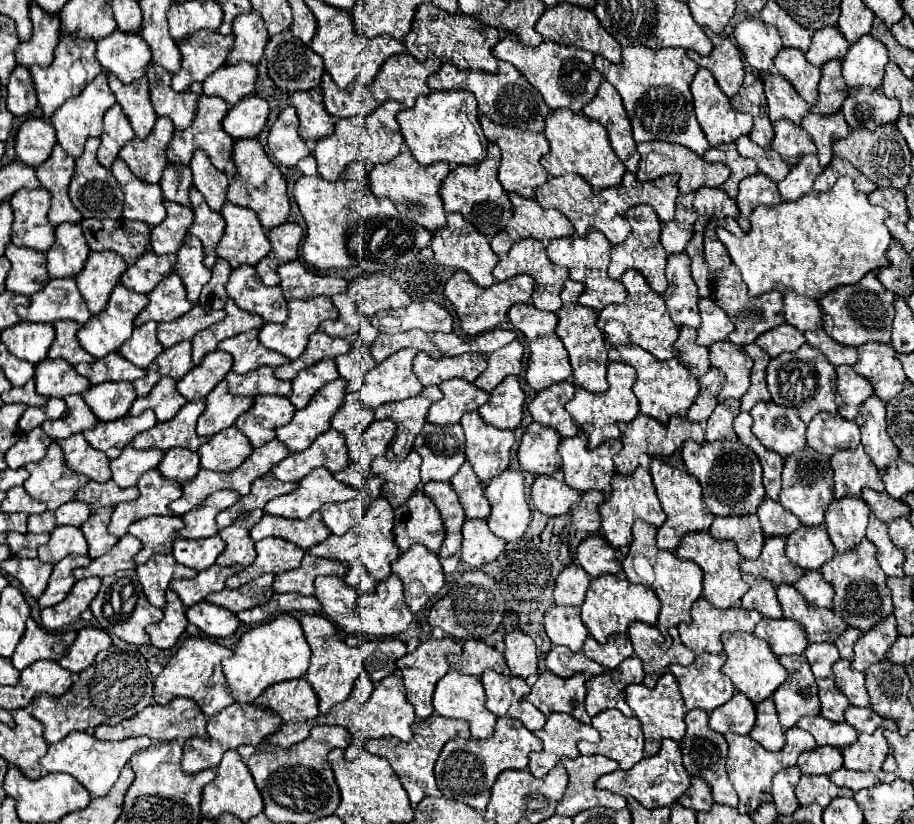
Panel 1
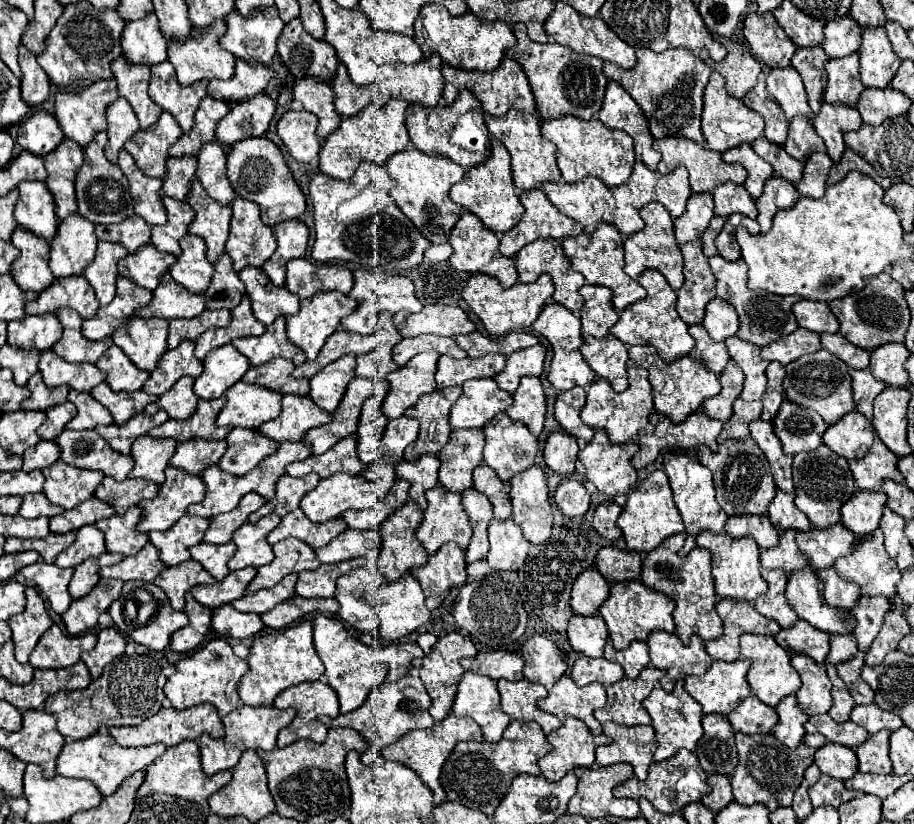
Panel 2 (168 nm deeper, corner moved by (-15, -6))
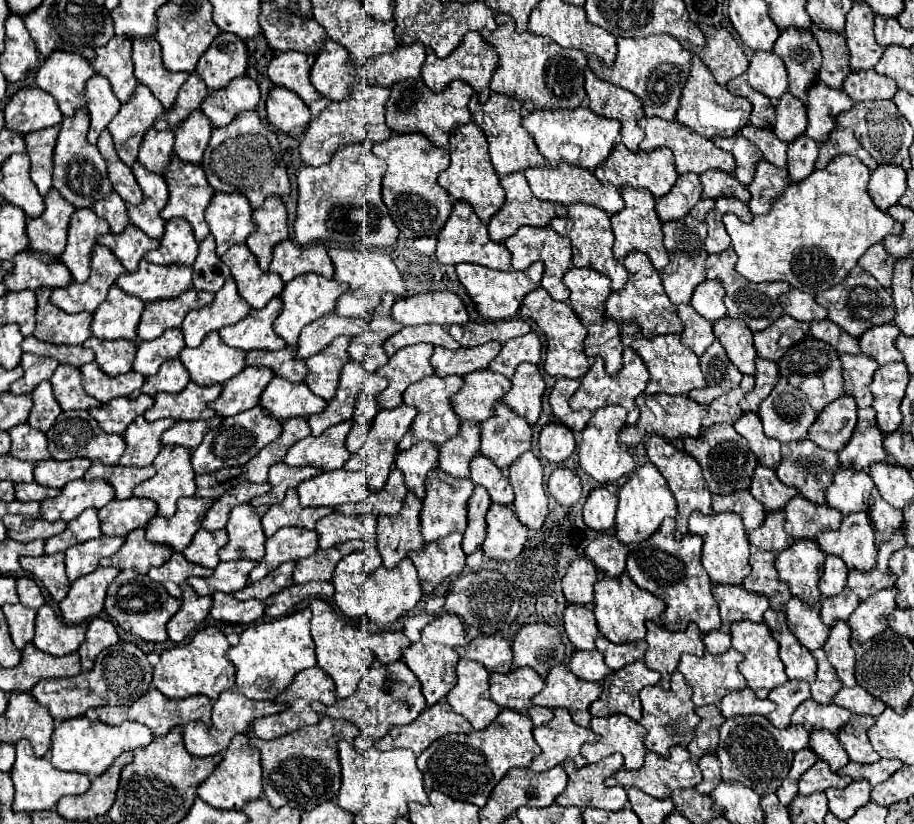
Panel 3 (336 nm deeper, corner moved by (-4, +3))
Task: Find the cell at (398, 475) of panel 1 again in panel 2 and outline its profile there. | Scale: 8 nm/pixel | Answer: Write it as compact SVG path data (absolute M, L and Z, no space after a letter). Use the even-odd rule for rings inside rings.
M423 454L415 462L401 460L395 466L397 478L405 478L411 484L409 496L413 502L419 504L421 510L427 508L425 490L437 486L437 472L439 472L439 458L435 454Z

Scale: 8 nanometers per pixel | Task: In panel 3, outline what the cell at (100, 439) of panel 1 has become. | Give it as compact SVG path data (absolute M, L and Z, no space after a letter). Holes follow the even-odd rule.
M140 393L138 399L114 399L102 407L90 409L90 415L106 433L124 433L126 427L140 415L144 415L154 405L154 397Z

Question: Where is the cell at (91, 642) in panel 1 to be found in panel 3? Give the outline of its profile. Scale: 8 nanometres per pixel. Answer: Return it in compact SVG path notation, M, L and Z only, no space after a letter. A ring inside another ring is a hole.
M92 619L88 625L88 631L86 631L86 639L78 647L78 653L82 659L82 669L92 669L98 653L112 647L114 643L118 643L118 633L116 633L114 625L104 619Z

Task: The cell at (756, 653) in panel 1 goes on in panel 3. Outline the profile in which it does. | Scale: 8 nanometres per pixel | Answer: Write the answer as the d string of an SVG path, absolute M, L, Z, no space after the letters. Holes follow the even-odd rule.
M748 621L732 623L732 647L744 655L744 661L738 665L738 669L744 675L748 687L756 693L756 697L764 699L770 693L770 689L786 683L788 677L784 673L784 663L778 657L776 639L772 637L766 623L748 623Z

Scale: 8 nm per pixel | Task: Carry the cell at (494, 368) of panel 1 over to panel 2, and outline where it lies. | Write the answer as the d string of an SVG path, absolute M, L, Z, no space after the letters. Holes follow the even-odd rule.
M535 344L531 348L511 354L507 358L505 370L495 376L495 382L499 384L499 388L513 394L523 376L541 376L545 356L547 356L547 348L543 344Z

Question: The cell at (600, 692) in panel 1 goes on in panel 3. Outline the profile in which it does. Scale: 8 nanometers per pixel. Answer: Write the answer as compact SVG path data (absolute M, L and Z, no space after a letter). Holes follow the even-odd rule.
M644 661L628 663L626 667L612 671L602 679L602 695L590 705L590 713L596 717L624 713L638 721L642 717L638 691L646 685L656 685L658 681L660 675L656 671L650 671Z

